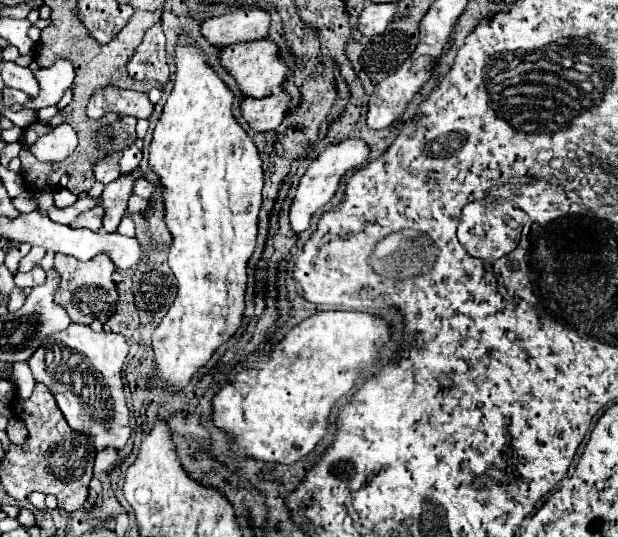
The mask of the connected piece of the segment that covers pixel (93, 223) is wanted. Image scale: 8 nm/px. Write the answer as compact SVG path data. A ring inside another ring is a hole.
M97 205L97 207L81 213L81 215L75 219L73 227L87 227L87 229L91 229L91 231L101 231L101 227L103 227L103 207Z

